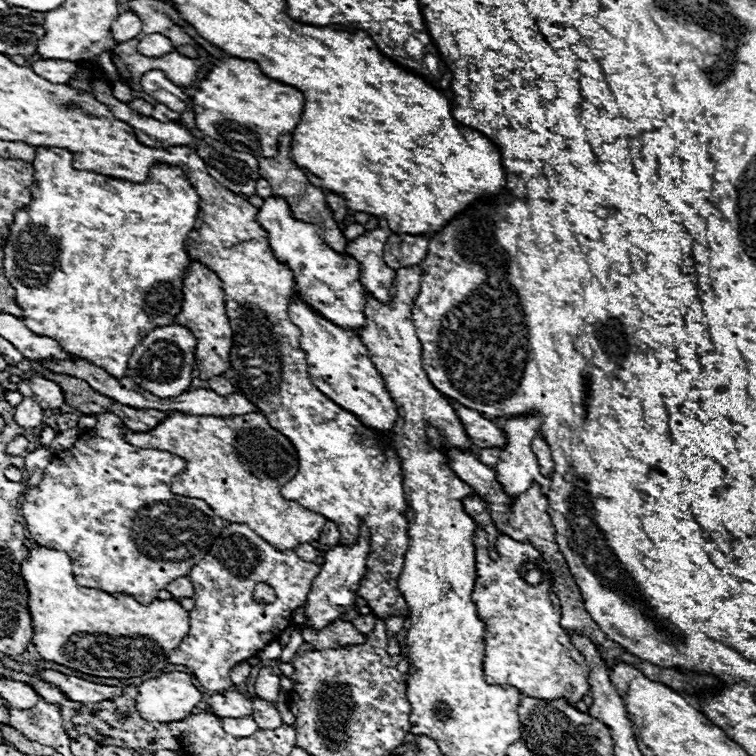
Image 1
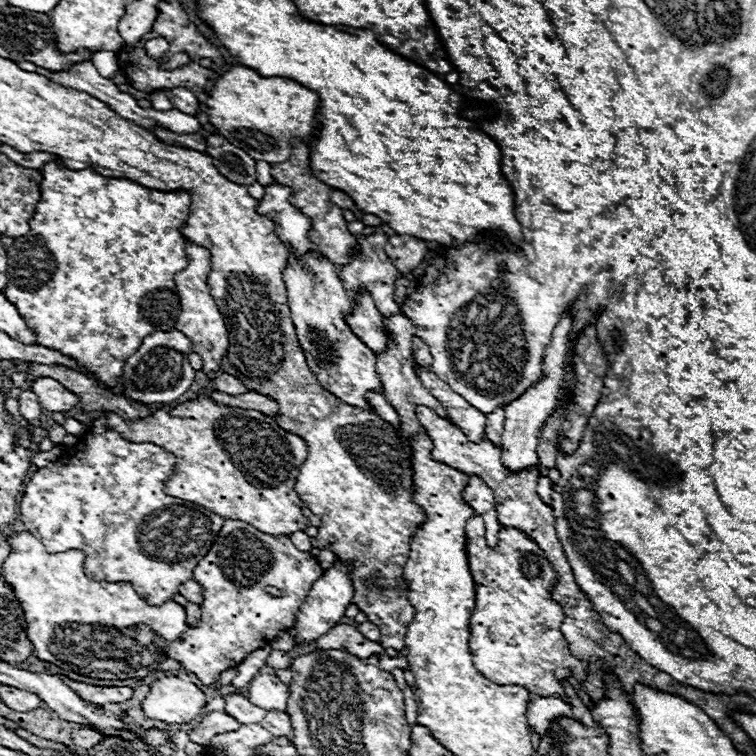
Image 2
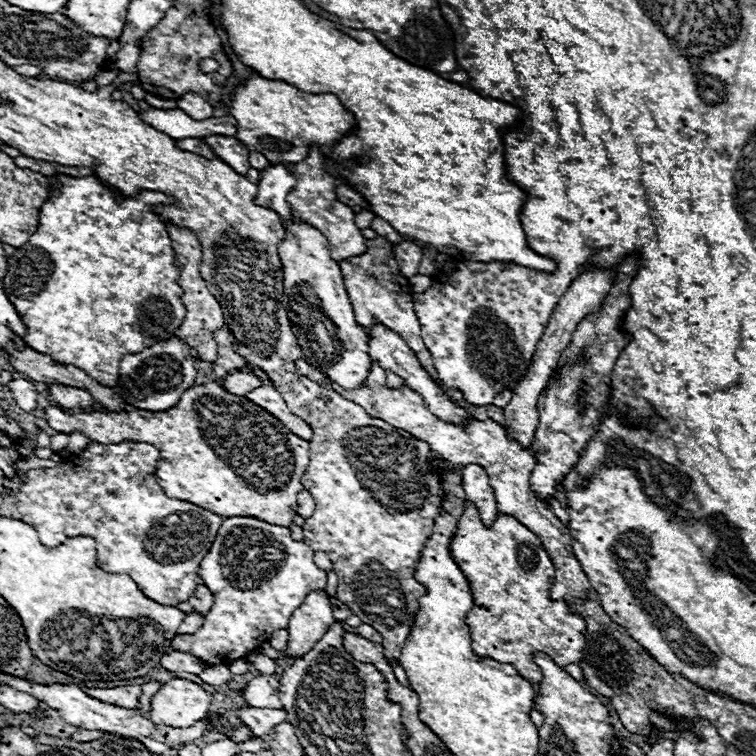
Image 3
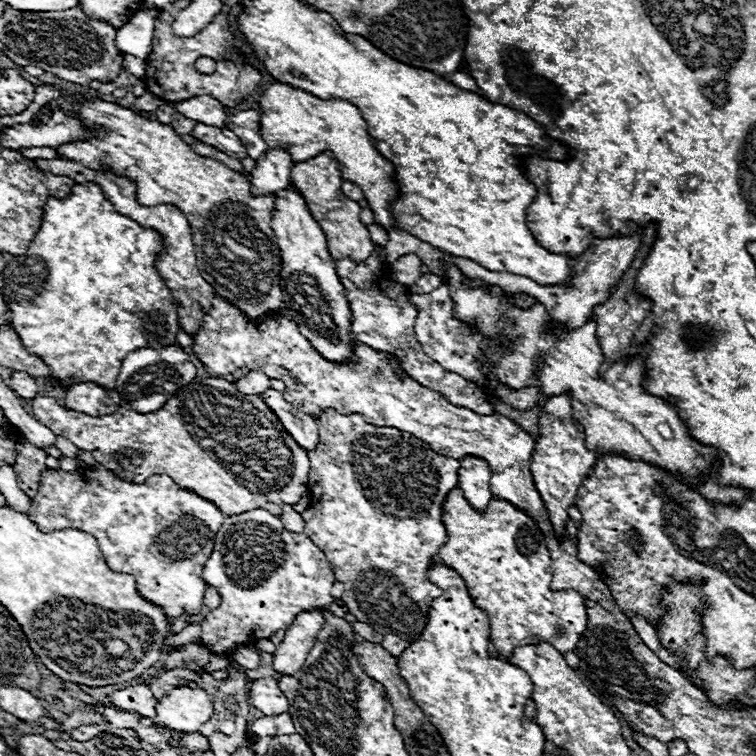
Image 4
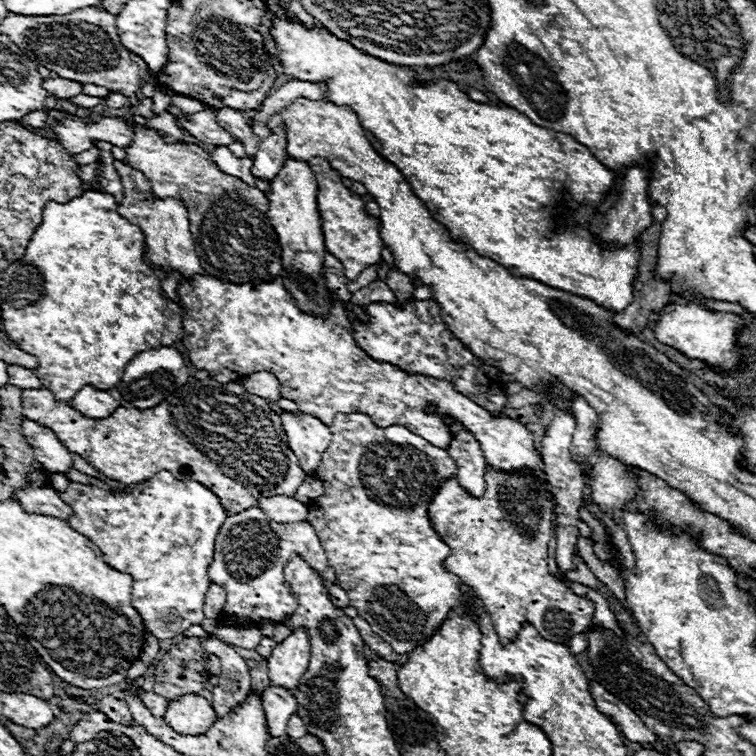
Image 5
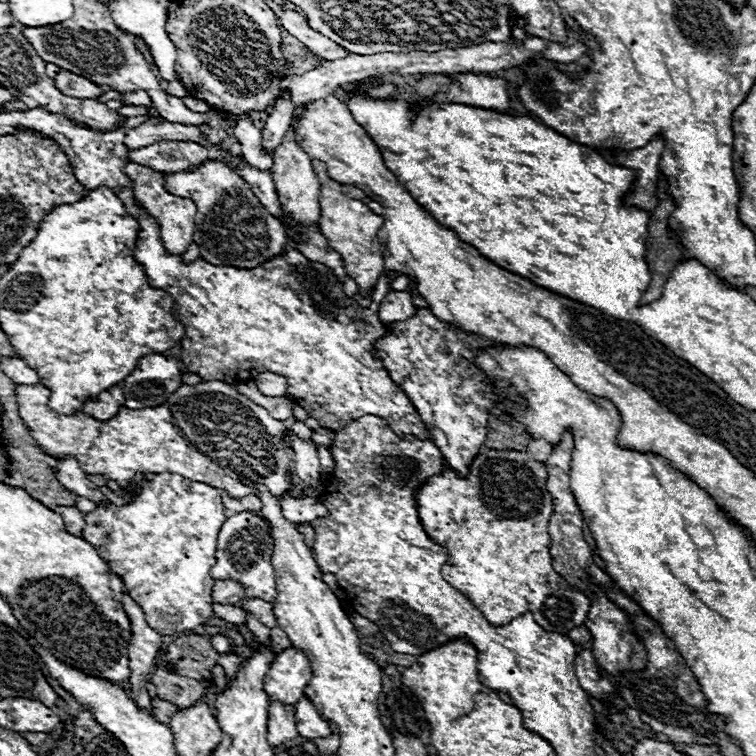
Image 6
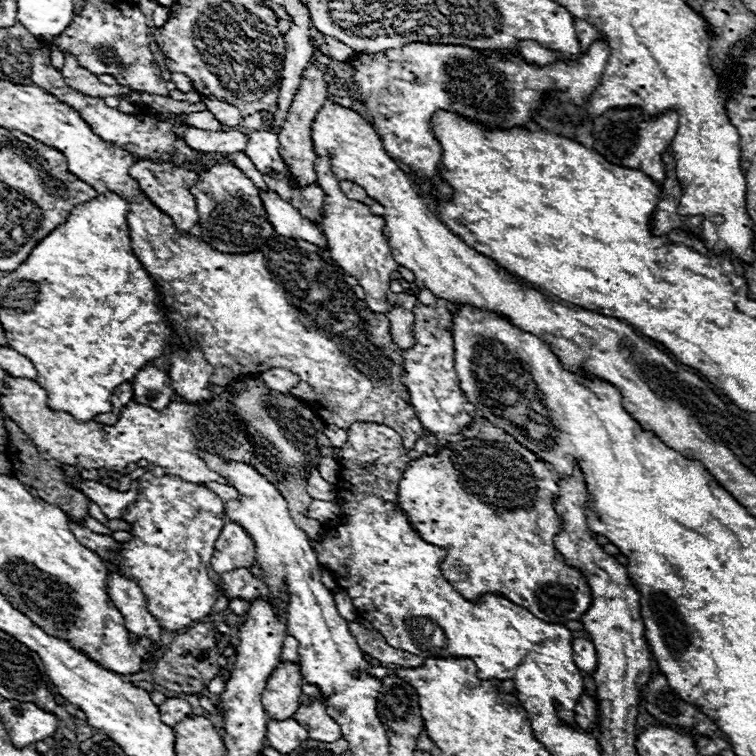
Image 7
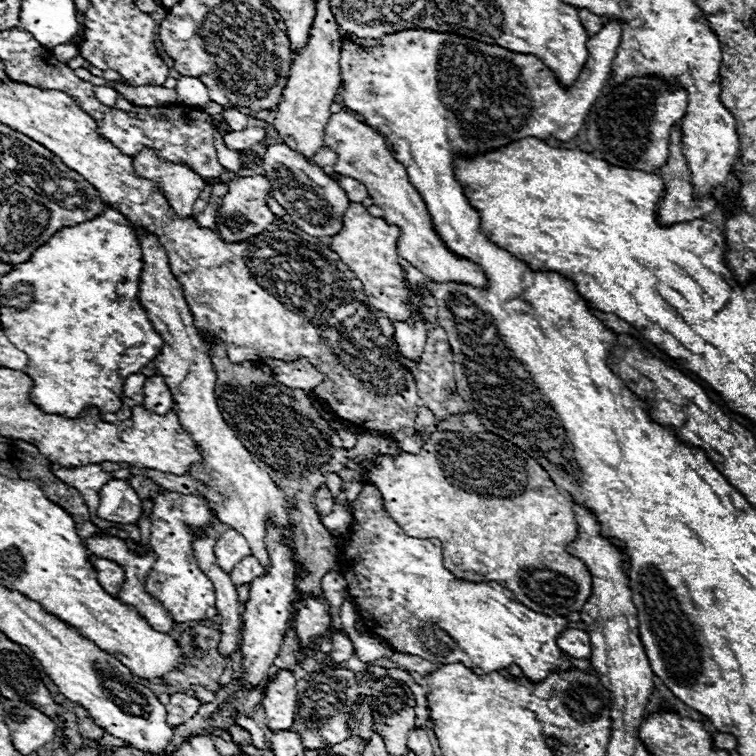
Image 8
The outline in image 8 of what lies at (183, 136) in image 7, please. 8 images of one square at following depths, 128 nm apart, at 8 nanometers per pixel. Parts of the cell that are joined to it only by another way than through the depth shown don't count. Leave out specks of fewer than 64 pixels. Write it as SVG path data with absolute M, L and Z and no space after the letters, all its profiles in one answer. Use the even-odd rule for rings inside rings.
M246 128L246 130L234 130L234 132L228 132L222 136L222 142L226 148L230 150L250 150L252 144L258 144L258 142L264 142L266 140L266 130L264 128Z

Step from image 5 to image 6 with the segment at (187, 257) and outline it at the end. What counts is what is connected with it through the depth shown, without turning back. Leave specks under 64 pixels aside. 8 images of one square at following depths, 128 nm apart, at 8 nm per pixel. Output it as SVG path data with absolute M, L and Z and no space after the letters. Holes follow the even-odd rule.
M128 162L124 166L124 174L134 182L134 198L136 204L140 204L148 214L152 214L154 220L158 220L160 224L160 238L164 244L164 250L168 254L184 254L188 250L188 246L192 244L192 234L194 234L194 216L196 216L196 206L192 200L188 198L180 198L174 194L168 194L164 190L164 178L160 172Z

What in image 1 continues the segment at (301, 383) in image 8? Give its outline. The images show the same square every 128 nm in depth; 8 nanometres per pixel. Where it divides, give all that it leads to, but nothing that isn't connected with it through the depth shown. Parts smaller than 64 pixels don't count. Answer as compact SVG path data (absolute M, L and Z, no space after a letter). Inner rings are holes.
M212 376L210 380L208 380L208 384L210 384L210 390L214 390L218 396L228 396L228 394L232 394L236 388L226 380L226 378L222 378L222 376Z

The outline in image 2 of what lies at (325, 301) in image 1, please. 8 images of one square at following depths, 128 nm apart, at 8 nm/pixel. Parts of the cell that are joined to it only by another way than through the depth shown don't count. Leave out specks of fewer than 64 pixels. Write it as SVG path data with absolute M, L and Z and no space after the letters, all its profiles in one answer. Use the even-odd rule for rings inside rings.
M270 184L264 190L266 192L258 204L258 212L266 214L276 224L276 236L288 244L294 256L304 256L304 252L310 252L312 242L308 232L312 230L312 222L290 204L292 190L282 184ZM364 290L358 292L358 300L354 302L352 316L348 316L348 326L374 352L380 352L388 342L380 312L376 310L372 296L368 296L368 292L364 292Z

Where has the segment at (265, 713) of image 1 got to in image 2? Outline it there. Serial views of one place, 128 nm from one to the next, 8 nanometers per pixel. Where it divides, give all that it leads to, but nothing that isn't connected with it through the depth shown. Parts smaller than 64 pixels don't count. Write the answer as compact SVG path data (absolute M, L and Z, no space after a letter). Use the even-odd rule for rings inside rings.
M268 710L264 720L260 722L260 726L264 726L266 730L270 730L274 736L286 736L292 734L292 726L290 726L290 718L284 712L276 712L276 710Z

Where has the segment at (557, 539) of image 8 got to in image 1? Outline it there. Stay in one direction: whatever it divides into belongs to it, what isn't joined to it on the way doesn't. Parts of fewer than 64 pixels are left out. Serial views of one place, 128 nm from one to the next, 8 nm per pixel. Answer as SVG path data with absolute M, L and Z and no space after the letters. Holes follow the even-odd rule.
M482 528L476 530L474 536L474 548L476 548L476 584L472 590L472 600L478 606L478 614L486 620L486 656L484 656L484 678L488 684L508 684L518 688L522 694L528 694L532 698L540 700L558 700L566 698L568 702L580 702L584 694L588 694L588 666L584 662L584 656L576 652L576 648L570 644L568 634L560 626L560 600L550 590L552 588L552 576L546 568L544 558L536 548L530 544L522 544L512 540L506 534L498 536L498 560L494 562L488 556L488 540L486 532Z

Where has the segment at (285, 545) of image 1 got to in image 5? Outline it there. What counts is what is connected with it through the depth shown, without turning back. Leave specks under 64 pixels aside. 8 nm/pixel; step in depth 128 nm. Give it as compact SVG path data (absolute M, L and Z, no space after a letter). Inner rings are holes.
M190 378L152 410L120 406L104 420L88 420L68 404L54 400L46 388L22 390L22 414L52 428L70 452L80 454L110 480L138 484L160 470L168 470L178 480L196 480L216 492L224 510L232 514L258 506L262 496L294 496L306 478L288 446L280 416L264 398L246 392L240 382L222 384ZM242 448L248 448L248 454Z

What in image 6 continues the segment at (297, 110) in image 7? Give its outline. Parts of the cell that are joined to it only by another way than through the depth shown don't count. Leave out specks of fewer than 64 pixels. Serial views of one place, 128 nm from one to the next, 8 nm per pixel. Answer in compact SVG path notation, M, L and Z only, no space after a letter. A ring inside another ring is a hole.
M290 126L290 130L284 136L284 142L274 152L272 178L276 184L276 194L280 196L280 206L284 208L284 216L300 226L318 226L320 222L320 204L318 204L320 182L318 182L316 172L312 170L310 156L302 152L294 140L294 126Z

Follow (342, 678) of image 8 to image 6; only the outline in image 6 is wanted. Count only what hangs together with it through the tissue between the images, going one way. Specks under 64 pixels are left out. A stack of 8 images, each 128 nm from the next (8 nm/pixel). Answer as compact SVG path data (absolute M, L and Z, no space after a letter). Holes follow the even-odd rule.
M302 698L296 704L296 730L302 738L324 738L330 736L332 730L328 726L328 722L322 720L322 716L312 708L310 700Z

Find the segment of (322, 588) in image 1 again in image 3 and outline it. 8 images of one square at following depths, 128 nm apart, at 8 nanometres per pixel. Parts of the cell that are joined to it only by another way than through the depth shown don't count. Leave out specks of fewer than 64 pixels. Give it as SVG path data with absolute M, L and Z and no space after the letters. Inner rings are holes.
M310 592L300 608L292 614L288 624L288 648L290 656L304 656L310 648L328 632L328 628L336 622L332 602L328 592Z

